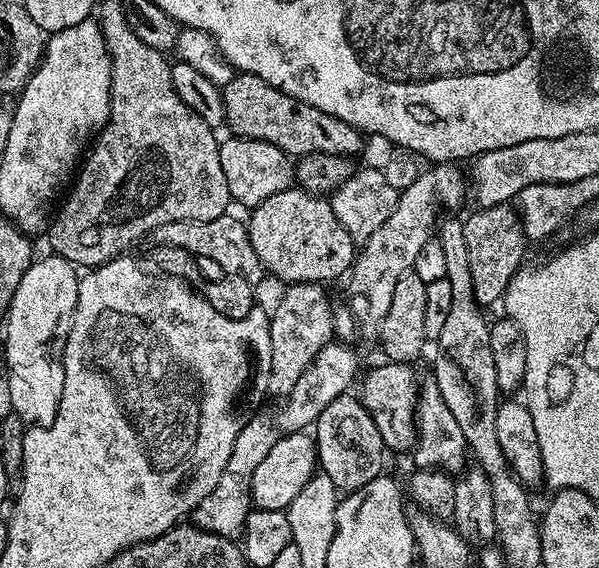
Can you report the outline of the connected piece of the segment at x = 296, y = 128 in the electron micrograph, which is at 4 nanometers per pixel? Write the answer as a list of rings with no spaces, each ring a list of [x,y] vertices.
[[[237,72],[230,83],[222,86],[222,94],[224,125],[229,134],[274,143],[274,147],[292,159],[311,153],[352,159],[366,141],[365,134],[350,127],[350,123],[342,123],[342,119],[334,119],[334,115],[326,115],[326,111],[318,111],[318,107],[310,107],[310,103],[278,91],[278,87],[270,87],[258,75]]]

